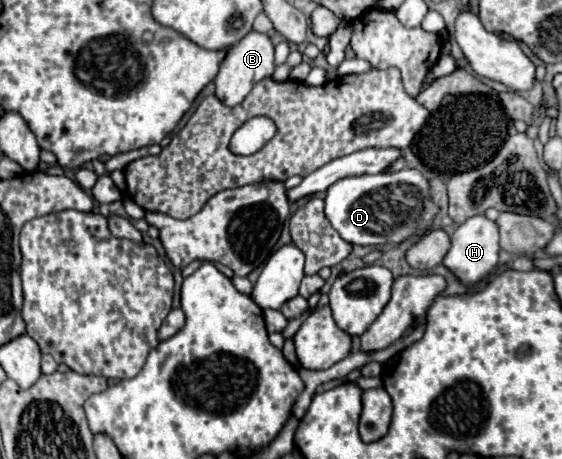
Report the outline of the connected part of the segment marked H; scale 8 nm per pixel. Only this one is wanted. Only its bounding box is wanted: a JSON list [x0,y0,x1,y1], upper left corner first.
[444,214,500,284]

